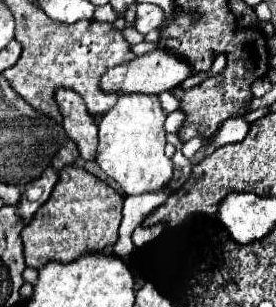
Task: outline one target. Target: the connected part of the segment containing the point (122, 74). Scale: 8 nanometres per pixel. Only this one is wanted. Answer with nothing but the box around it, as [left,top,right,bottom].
[101,49,193,93]

